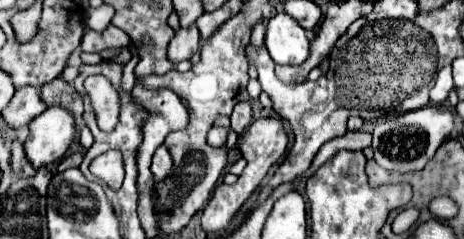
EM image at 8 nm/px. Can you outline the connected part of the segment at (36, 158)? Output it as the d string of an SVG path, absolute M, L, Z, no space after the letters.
M53 105L53 107L43 111L39 117L35 117L29 123L29 137L25 139L27 159L33 163L35 169L47 165L47 163L55 163L61 157L65 157L65 153L69 151L73 139L75 139L75 121L73 121L73 115L69 113L69 109L61 109L59 105Z

